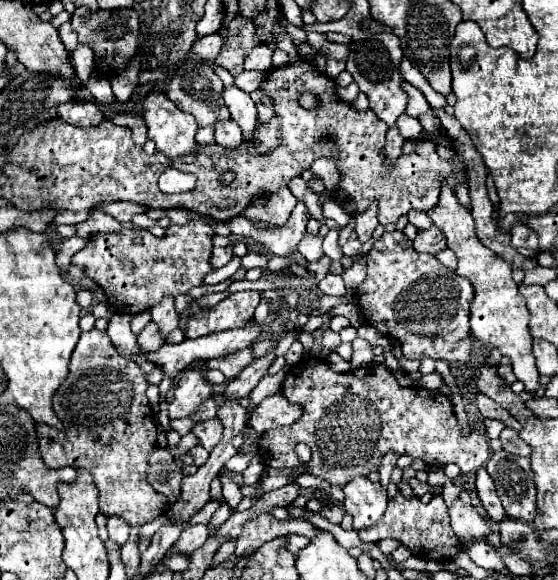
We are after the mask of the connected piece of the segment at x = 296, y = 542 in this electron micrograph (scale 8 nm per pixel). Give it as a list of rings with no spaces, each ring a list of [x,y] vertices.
[[[286,535],[286,543],[288,543],[286,549],[296,555],[296,553],[300,553],[308,545],[308,541],[310,539],[308,537],[302,537],[302,535]]]

